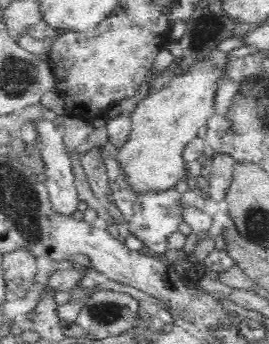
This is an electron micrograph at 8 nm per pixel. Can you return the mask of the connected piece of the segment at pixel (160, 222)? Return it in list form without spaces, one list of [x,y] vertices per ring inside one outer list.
[[[99,146],[99,154],[107,169],[110,186],[112,186],[112,196],[114,203],[117,205],[124,221],[129,225],[130,233],[136,234],[137,237],[145,243],[156,255],[165,254],[168,250],[166,241],[170,235],[178,230],[180,223],[183,222],[182,209],[182,193],[172,189],[168,190],[148,190],[136,192],[130,182],[128,182],[128,174],[124,172],[120,160],[114,157],[110,151],[106,151],[106,147]]]

